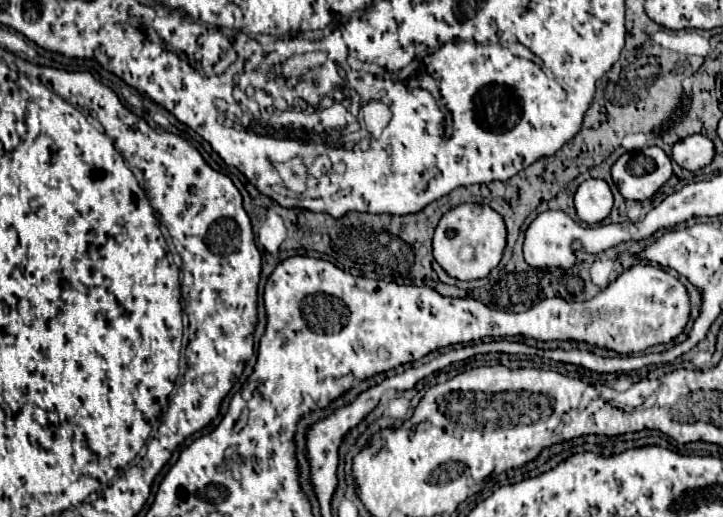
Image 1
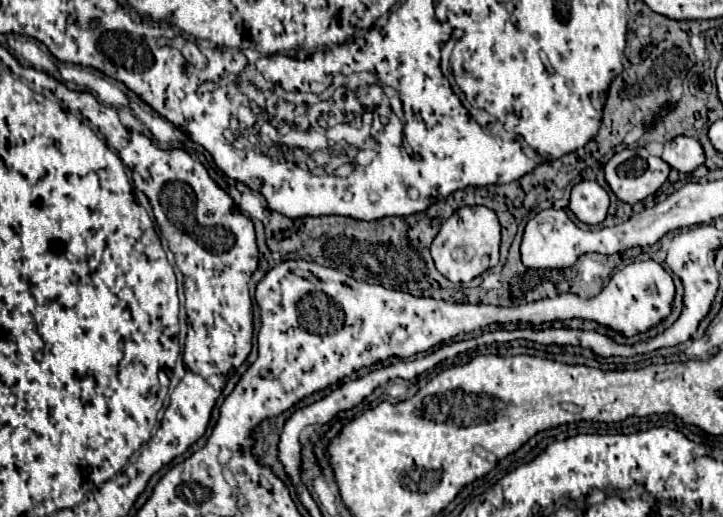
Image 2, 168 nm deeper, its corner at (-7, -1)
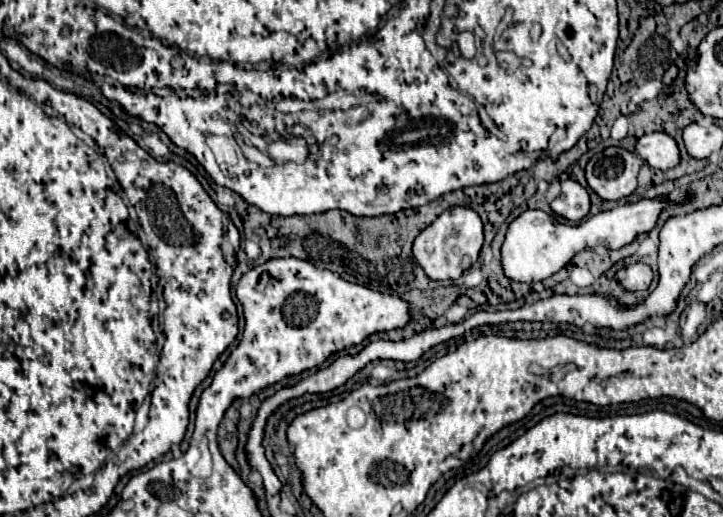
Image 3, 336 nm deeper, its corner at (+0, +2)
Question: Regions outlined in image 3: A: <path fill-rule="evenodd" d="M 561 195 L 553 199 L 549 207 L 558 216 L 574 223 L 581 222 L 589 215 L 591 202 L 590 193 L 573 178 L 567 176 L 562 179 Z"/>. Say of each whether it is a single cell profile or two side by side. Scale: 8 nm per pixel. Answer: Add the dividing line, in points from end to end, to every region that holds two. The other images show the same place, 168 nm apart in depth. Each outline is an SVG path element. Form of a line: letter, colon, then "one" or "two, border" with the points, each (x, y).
A: one

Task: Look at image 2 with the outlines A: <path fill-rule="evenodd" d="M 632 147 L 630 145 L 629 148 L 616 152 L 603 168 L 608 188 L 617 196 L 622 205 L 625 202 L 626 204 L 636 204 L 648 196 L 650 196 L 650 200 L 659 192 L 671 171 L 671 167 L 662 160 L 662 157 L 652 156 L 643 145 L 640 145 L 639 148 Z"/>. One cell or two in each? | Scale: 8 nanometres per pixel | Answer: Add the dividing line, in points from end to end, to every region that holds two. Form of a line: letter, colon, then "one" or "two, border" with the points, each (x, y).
A: one

